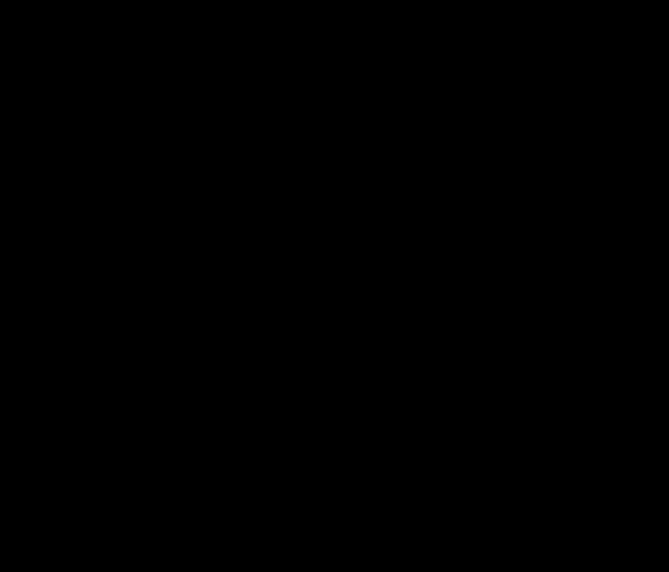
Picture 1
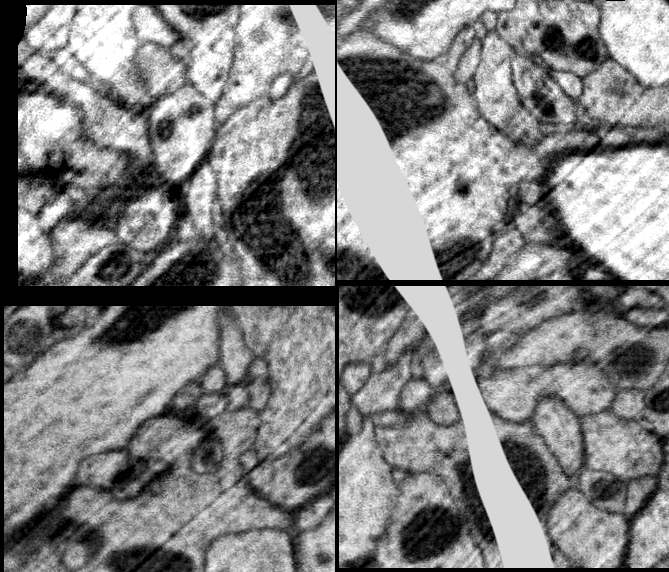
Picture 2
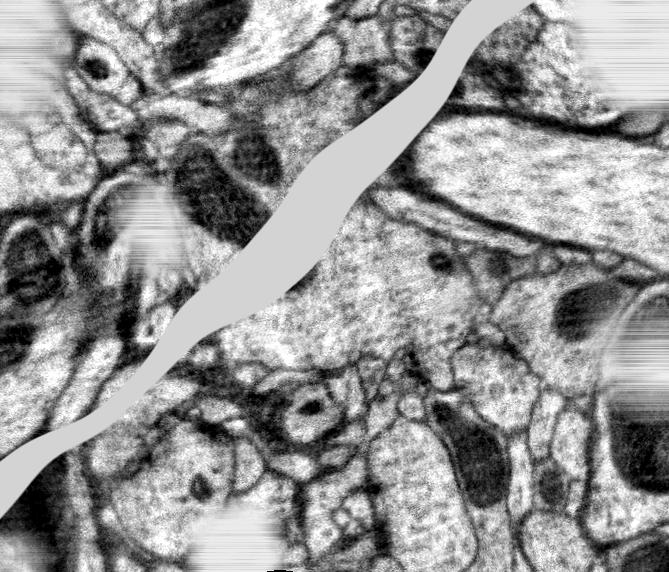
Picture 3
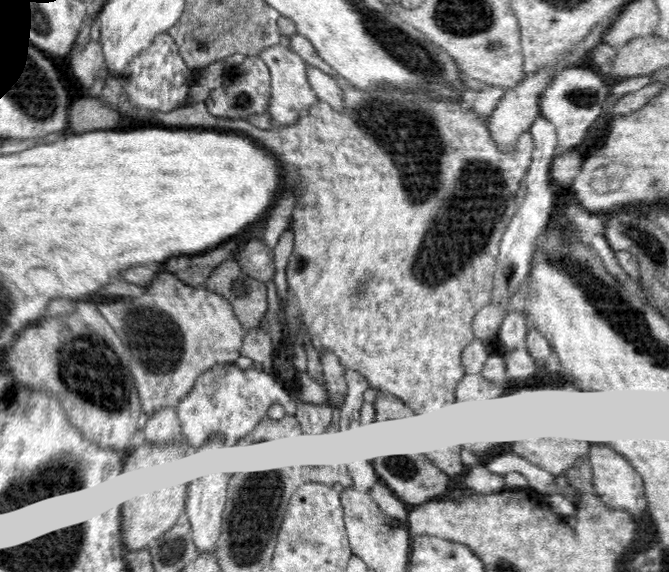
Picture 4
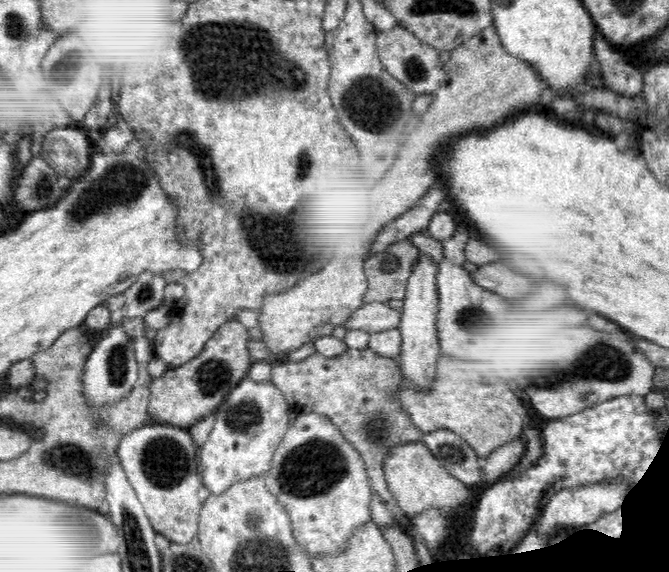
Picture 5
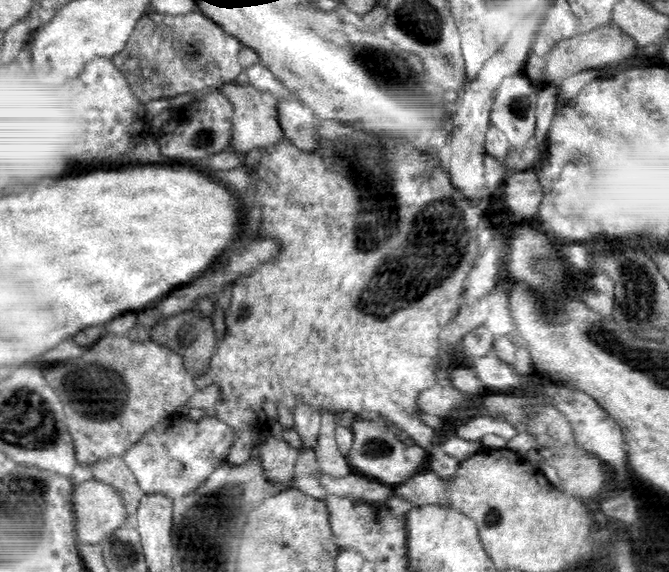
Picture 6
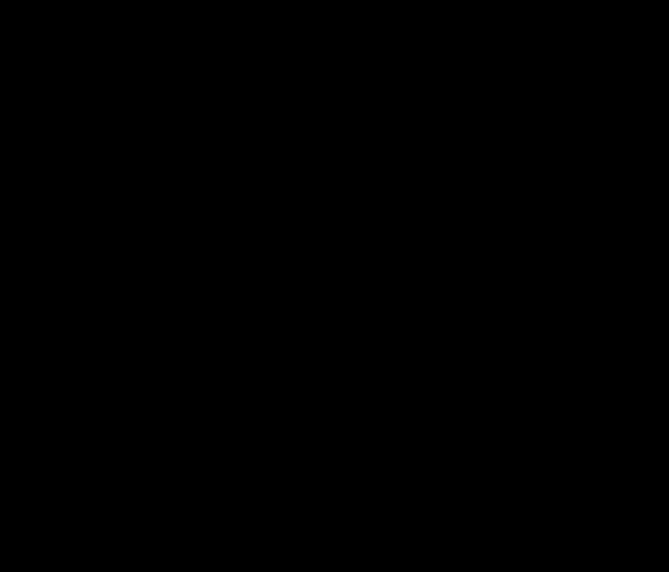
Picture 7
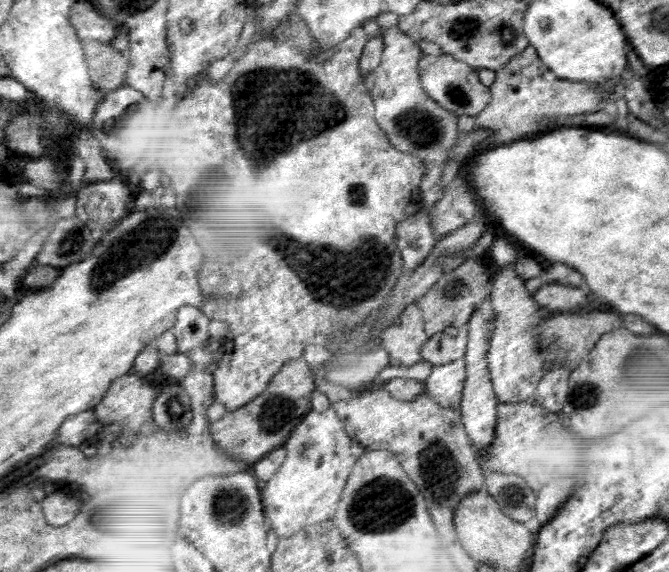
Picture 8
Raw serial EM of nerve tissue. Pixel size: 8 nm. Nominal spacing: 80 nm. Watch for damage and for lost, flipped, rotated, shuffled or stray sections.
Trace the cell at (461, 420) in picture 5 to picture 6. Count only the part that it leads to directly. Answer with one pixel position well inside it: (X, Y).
(97, 510)

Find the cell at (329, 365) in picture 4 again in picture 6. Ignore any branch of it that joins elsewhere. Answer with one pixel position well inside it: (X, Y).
(306, 420)

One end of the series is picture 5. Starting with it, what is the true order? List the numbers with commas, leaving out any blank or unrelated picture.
5, 8, 2, 4, 6, 3

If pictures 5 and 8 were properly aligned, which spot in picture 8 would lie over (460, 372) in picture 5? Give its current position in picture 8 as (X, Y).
(512, 406)

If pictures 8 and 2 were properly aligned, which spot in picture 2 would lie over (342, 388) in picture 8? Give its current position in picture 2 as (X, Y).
(374, 405)

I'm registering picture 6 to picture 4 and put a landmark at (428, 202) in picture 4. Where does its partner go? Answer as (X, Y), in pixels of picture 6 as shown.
(385, 238)

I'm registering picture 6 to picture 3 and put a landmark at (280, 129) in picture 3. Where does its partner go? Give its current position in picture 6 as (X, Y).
(347, 207)

